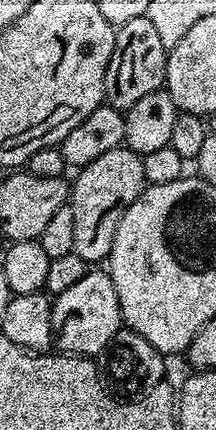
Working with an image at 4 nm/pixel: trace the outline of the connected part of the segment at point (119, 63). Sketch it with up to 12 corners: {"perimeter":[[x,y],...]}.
{"perimeter":[[147,16],[117,29],[107,105],[165,85],[168,49]]}

